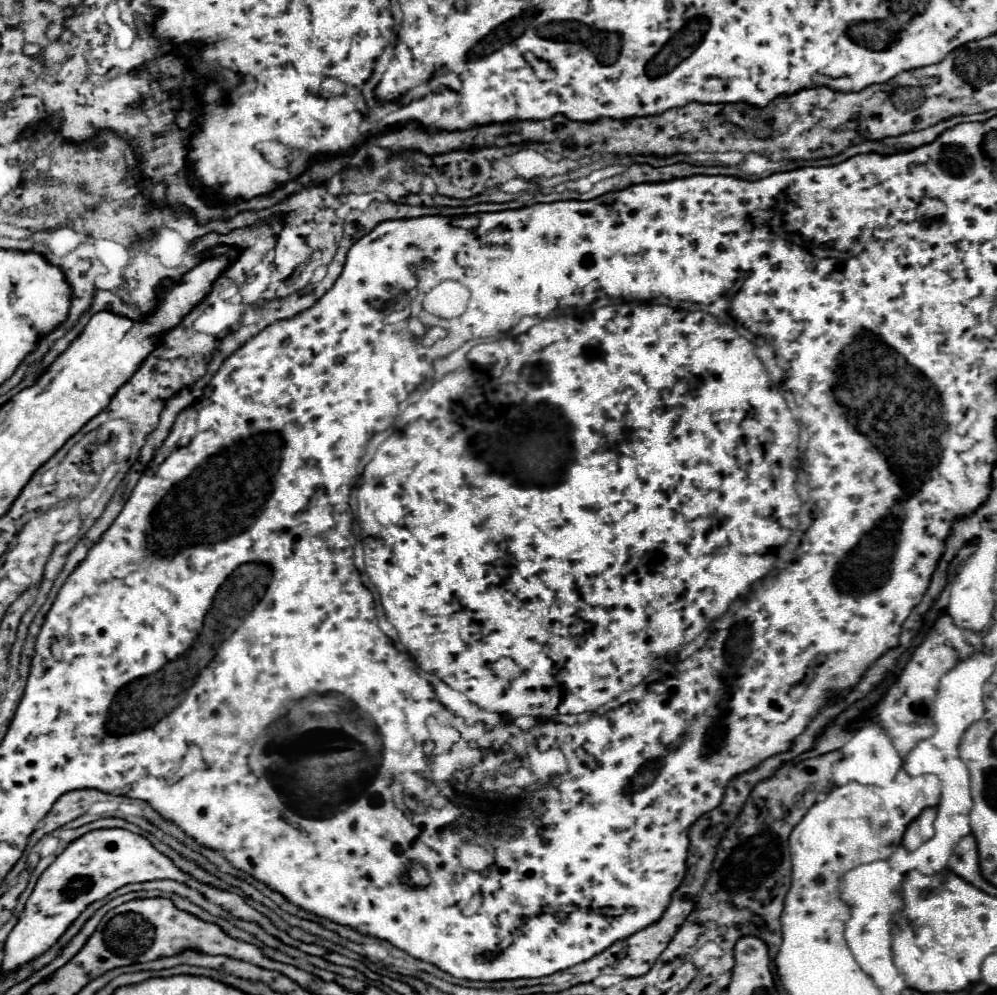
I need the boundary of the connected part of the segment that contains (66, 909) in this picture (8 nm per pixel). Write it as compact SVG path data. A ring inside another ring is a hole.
M99 829L99 831L85 833L83 837L75 839L73 843L69 843L69 847L39 875L37 885L35 885L33 893L29 895L29 901L25 903L21 919L17 921L17 925L13 927L13 931L9 933L9 937L5 941L1 973L15 973L15 969L19 969L21 965L25 965L25 963L37 959L39 955L43 955L49 947L53 947L59 941L59 937L67 931L67 927L93 901L99 901L99 899L107 897L109 893L113 893L115 889L119 889L123 885L155 881L155 879L173 879L177 883L193 887L205 899L209 899L215 905L221 905L233 917L257 923L269 935L281 939L283 943L287 943L287 945L291 945L291 947L295 947L295 949L299 949L303 953L323 957L329 963L353 967L353 969L357 969L357 971L367 975L367 967L361 961L353 961L353 959L347 959L347 957L343 957L339 953L329 953L323 947L307 945L307 943L291 939L285 931L279 931L265 915L261 915L259 911L249 907L239 895L233 895L233 893L227 893L227 891L221 891L221 889L215 889L215 887L209 887L209 885L203 885L203 883L195 881L191 875L185 875L181 869L177 869L173 865L173 861L167 859L163 853L159 853L145 837L135 835L131 831L125 831L125 829Z

